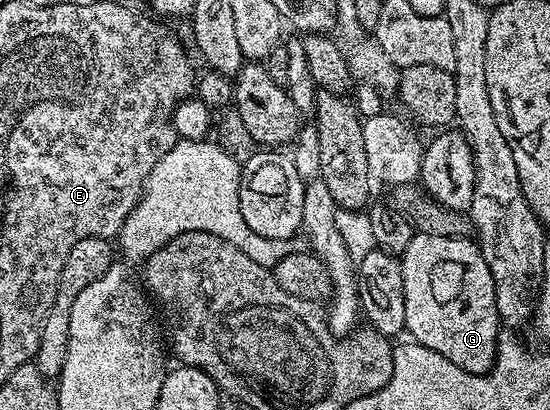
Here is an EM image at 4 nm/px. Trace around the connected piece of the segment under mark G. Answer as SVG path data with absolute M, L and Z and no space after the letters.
M417 233L400 260L407 305L405 331L413 334L410 335L412 342L447 357L447 361L459 365L461 371L472 375L492 372L497 361L497 340L503 324L495 305L495 281L491 277L491 269L487 269L487 261L483 261L481 248L469 237L435 237Z

